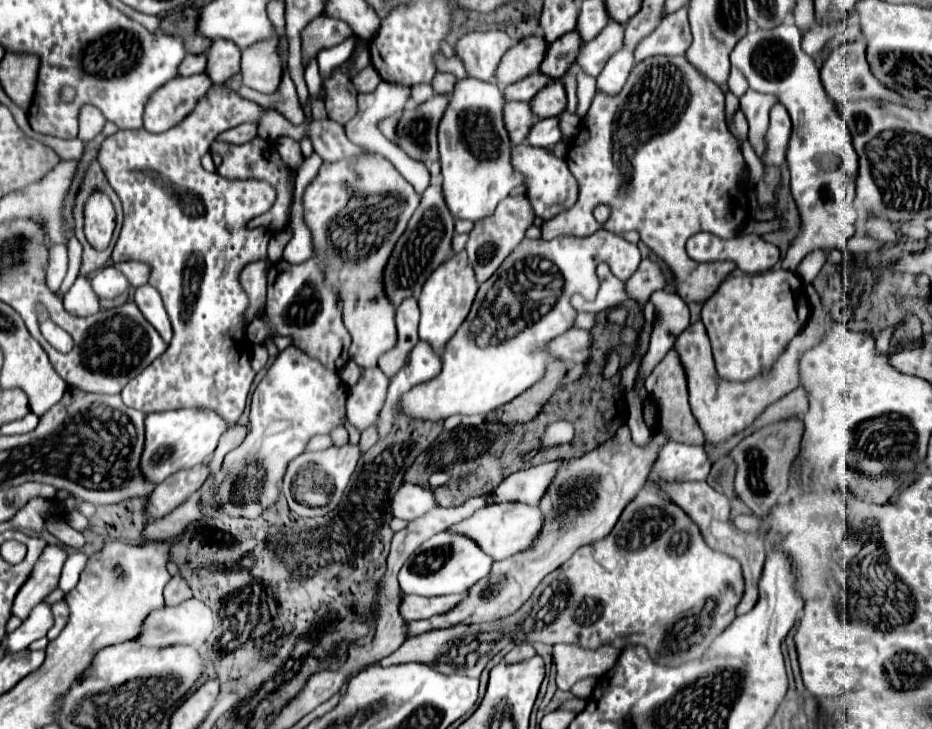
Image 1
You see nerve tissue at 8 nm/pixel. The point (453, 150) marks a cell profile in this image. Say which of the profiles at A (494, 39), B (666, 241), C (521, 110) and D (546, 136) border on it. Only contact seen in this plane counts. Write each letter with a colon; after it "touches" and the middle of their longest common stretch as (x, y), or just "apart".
A: touches (476, 78)
B: touches (515, 168)
C: touches (504, 124)
D: apart

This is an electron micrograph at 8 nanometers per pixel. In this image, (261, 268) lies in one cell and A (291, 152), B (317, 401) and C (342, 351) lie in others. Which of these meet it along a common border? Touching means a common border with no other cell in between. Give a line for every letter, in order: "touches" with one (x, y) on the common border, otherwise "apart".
A: apart
B: apart
C: touches (266, 287)

